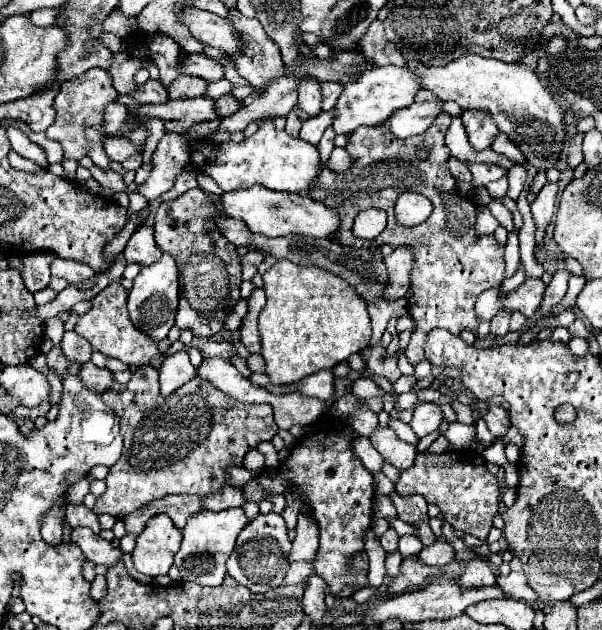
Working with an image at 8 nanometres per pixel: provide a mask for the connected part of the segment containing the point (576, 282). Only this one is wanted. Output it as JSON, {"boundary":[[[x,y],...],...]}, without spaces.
{"boundary":[[[571,274],[568,280],[568,290],[562,301],[555,305],[548,315],[541,317],[535,322],[531,322],[527,330],[534,328],[541,321],[547,320],[549,317],[556,316],[561,312],[567,310],[572,304],[576,302],[577,295],[580,293],[585,283],[586,279],[584,276]]]}

